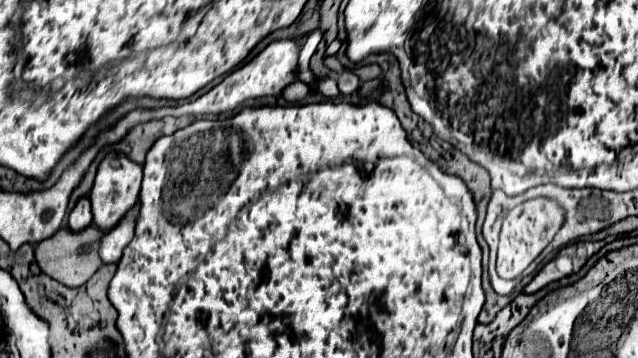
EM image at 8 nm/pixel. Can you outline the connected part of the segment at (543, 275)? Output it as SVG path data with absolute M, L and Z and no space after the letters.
M551 260L549 264L545 264L543 266L543 270L527 284L527 288L525 288L525 294L533 294L533 292L537 292L537 290L541 290L543 286L547 286L547 284L551 282L558 281L559 278L563 278L563 274L555 268L555 260Z

